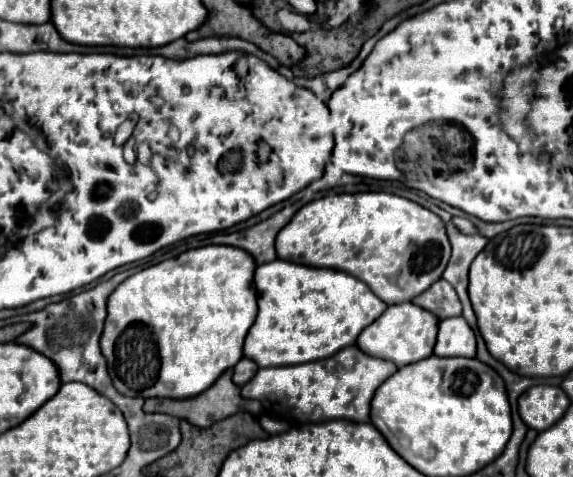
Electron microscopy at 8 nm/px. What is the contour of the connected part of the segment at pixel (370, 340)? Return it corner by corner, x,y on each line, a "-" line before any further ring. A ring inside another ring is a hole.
412,302
388,306
378,320
374,320
356,340
362,352
370,356
380,356
384,360
392,360
396,366
414,364
416,360
424,360
432,356
438,334
438,320
432,312
424,312
424,308
416,308

